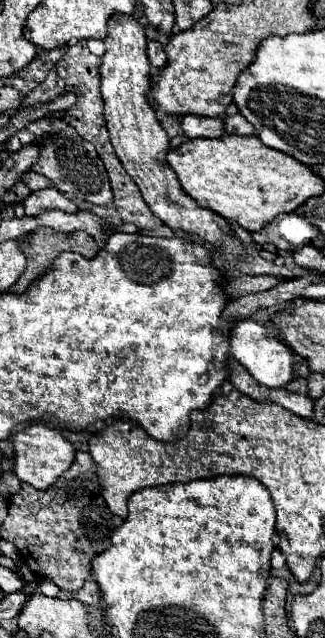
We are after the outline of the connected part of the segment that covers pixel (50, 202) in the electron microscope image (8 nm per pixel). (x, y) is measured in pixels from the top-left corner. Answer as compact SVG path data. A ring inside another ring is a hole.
M54 187L30 193L28 199L24 201L24 209L26 209L26 215L32 215L32 217L44 209L60 209L64 213L76 213L78 211L78 207Z

